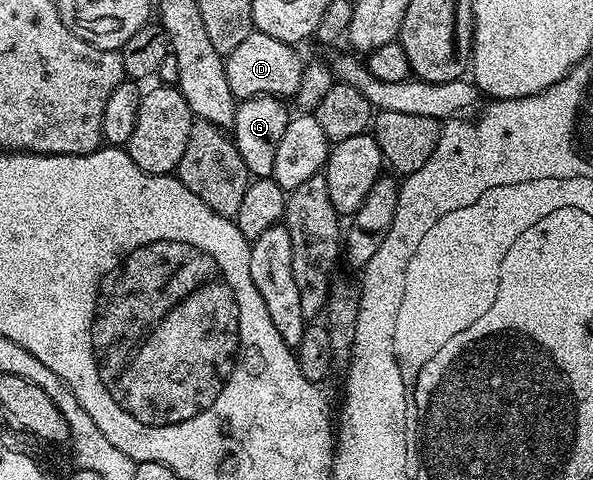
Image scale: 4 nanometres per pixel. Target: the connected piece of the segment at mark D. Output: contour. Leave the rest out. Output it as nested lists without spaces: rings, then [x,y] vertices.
[[[253,31],[247,36],[242,45],[231,50],[231,54],[225,57],[225,69],[227,70],[227,86],[231,86],[231,94],[237,101],[250,100],[256,96],[276,96],[278,98],[296,97],[299,90],[299,80],[303,78],[305,64],[298,49],[290,44],[279,42],[270,35],[259,31]]]

